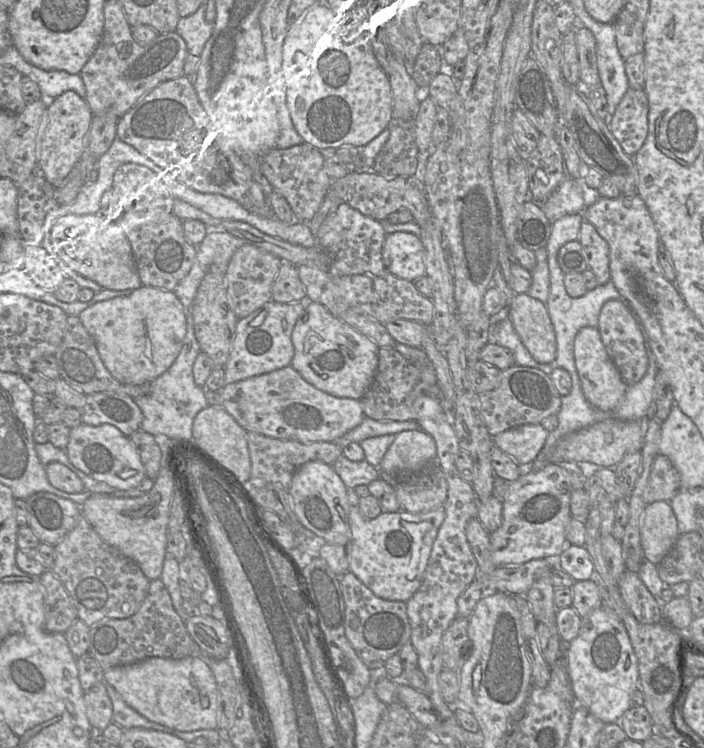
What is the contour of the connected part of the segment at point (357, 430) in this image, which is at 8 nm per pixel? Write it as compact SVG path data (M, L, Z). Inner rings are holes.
M364 417L360 425L348 431L346 434L334 442L343 448L352 442L360 443L367 438L389 434L397 435L400 432L408 430L421 429L415 420L379 421L371 419L369 417Z

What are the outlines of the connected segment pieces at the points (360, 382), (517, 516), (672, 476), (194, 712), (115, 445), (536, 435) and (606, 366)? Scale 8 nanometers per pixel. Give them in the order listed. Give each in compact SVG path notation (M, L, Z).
M306 300L291 336L294 357L291 366L315 388L339 398L361 400L374 381L379 361L379 347L367 336L334 317L322 304Z
M547 464L538 471L521 474L518 479L508 482L502 500L502 523L489 534L491 559L496 567L521 565L533 559L559 556L566 541L566 529L572 519L570 512L571 474L559 464Z
M658 454L651 467L645 490L645 503L670 501L680 489L680 475L672 462L663 454Z
M150 657L143 661L105 670L103 682L108 682L123 701L146 719L178 731L217 729L218 688L210 668L199 657L171 659Z
M82 423L71 428L64 450L69 461L77 469L117 490L128 491L137 488L146 477L145 468L133 443L110 424L91 426Z
M525 424L493 437L493 443L518 465L530 465L544 446L549 432L541 424Z
M583 327L574 339L574 361L585 399L600 411L611 411L625 396L628 385L607 354L598 328Z

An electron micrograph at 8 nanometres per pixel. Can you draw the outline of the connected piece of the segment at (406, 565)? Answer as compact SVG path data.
M347 488L349 507L350 540L346 544L349 571L353 573L372 593L384 600L407 602L418 590L428 564L433 542L439 527L445 519L444 507L426 512L406 511L382 512L372 520L365 519L360 512L359 497L353 488Z

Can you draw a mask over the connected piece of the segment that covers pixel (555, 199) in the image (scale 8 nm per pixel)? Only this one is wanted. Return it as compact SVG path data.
M567 177L540 207L553 223L565 215L582 213L596 198L599 198L597 188L587 189L582 179Z

